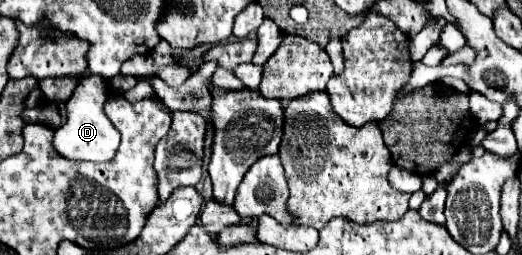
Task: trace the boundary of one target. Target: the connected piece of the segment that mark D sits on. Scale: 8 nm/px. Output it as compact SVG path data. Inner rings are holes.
M88 76L78 84L74 94L66 100L68 122L54 132L52 144L60 156L64 156L66 160L90 160L90 162L108 162L114 158L120 144L120 132L104 114L104 102L106 102L106 80L102 76Z

